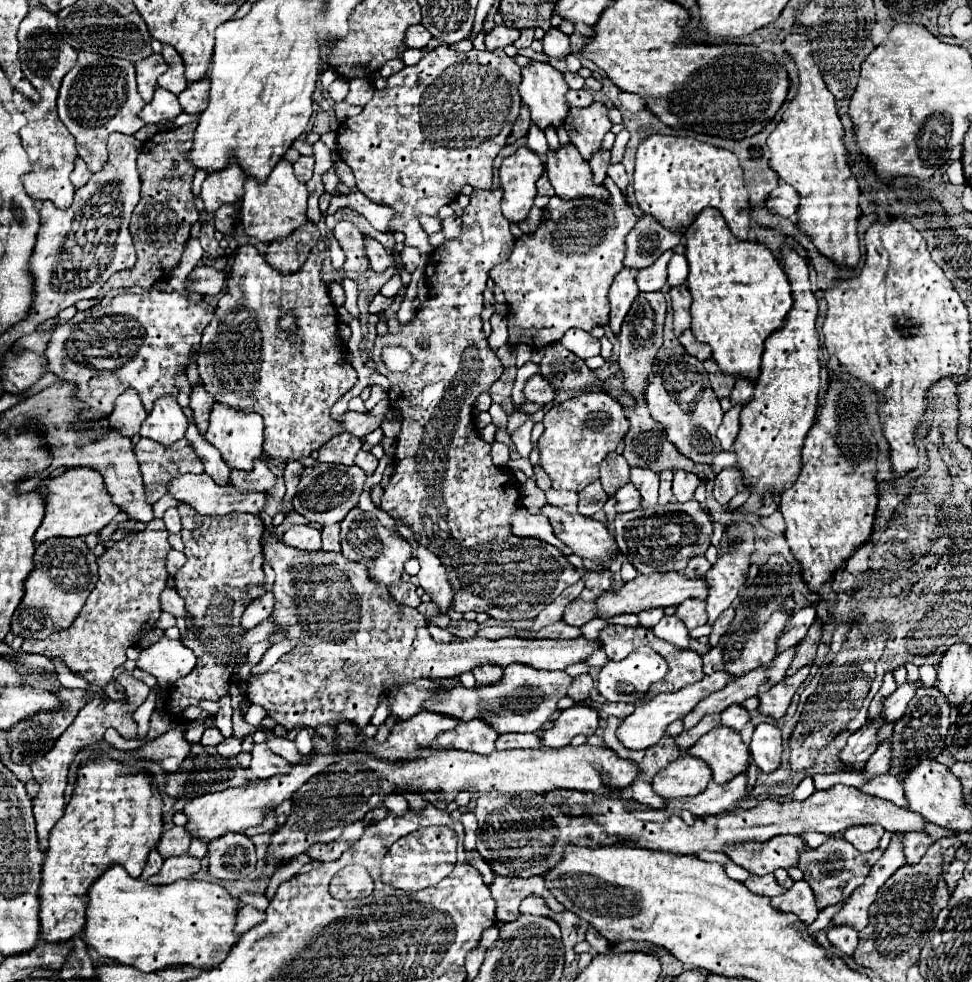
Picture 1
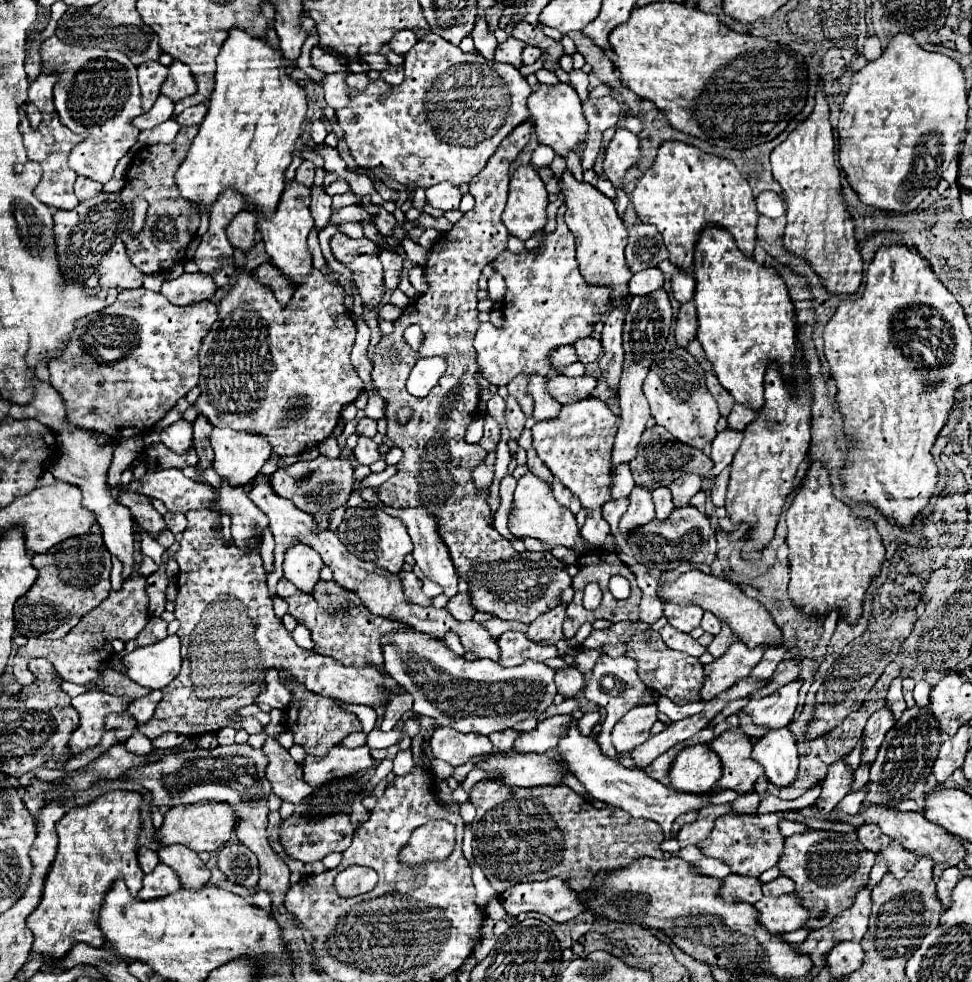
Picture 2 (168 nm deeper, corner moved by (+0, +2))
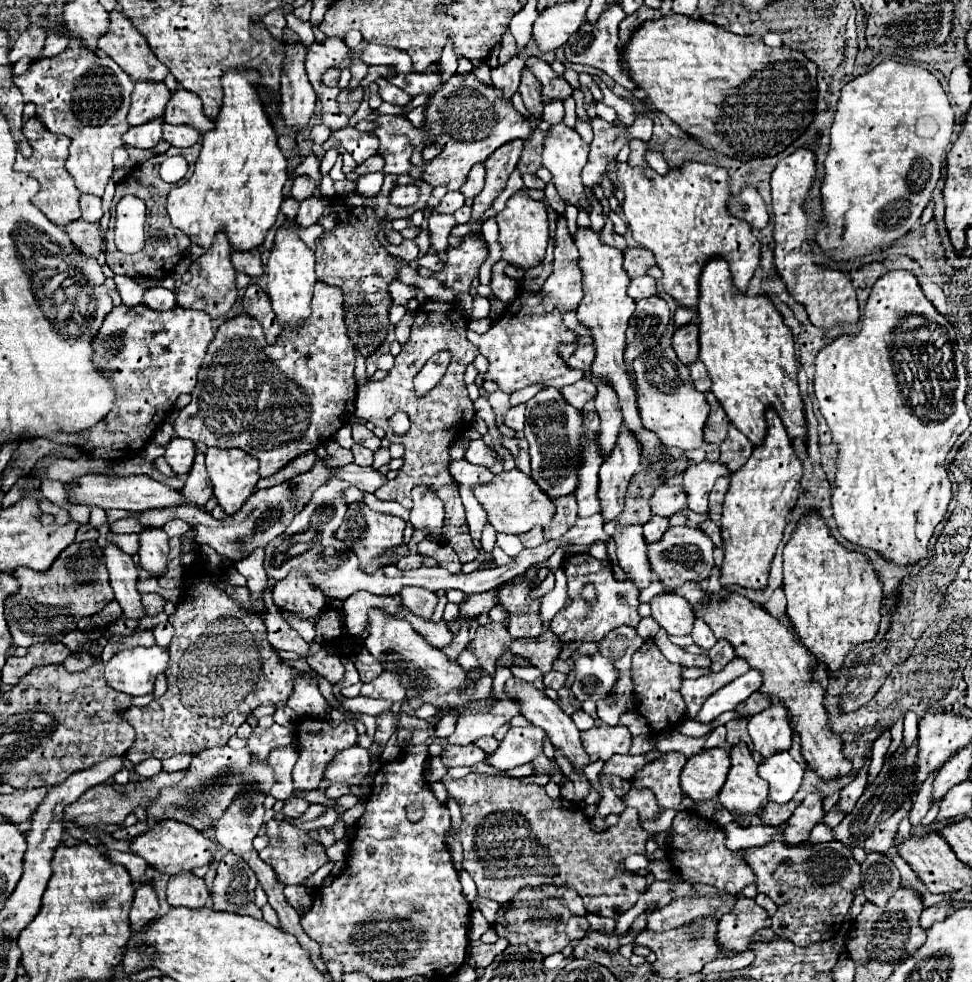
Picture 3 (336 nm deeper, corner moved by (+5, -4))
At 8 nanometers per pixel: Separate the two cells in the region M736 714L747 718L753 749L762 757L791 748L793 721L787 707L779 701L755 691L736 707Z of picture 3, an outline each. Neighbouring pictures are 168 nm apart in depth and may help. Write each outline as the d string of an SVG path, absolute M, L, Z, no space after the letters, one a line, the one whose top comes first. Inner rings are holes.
M755 691L748 699L745 699L736 707L736 714L739 718L747 718L747 716L756 714L760 710L767 709L772 705L773 701L773 698L767 697L759 691Z
M774 700L767 709L747 716L748 733L753 749L764 758L771 752L789 750L792 743L793 721L785 705Z

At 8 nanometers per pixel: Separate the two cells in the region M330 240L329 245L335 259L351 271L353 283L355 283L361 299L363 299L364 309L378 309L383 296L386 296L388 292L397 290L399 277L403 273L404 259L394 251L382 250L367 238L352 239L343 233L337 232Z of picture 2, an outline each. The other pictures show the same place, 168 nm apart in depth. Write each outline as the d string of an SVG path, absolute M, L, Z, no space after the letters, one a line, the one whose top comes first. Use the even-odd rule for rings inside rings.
M340 232L335 233L330 240L335 259L351 271L364 309L378 309L383 296L388 294L383 264L379 258L382 249L367 238L352 239Z
M382 250L379 255L380 261L384 269L384 284L387 292L397 290L399 285L399 277L403 273L403 258L390 250Z

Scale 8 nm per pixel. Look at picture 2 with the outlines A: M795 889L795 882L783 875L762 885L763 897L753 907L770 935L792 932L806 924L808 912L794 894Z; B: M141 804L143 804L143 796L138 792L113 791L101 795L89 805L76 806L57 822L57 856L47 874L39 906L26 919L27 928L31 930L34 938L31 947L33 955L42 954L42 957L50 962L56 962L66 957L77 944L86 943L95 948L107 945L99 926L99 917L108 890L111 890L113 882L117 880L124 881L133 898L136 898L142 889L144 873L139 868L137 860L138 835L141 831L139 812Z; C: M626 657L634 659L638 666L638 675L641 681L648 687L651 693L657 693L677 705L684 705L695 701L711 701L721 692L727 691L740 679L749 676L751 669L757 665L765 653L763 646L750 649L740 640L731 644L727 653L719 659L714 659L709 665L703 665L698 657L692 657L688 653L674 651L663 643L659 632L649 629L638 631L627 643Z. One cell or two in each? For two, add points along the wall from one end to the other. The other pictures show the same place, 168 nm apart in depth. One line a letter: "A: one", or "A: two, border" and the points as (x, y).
A: two, border (793, 893), (778, 895), (763, 896)
B: one
C: two, border (704, 665), (702, 682), (698, 688), (700, 699)

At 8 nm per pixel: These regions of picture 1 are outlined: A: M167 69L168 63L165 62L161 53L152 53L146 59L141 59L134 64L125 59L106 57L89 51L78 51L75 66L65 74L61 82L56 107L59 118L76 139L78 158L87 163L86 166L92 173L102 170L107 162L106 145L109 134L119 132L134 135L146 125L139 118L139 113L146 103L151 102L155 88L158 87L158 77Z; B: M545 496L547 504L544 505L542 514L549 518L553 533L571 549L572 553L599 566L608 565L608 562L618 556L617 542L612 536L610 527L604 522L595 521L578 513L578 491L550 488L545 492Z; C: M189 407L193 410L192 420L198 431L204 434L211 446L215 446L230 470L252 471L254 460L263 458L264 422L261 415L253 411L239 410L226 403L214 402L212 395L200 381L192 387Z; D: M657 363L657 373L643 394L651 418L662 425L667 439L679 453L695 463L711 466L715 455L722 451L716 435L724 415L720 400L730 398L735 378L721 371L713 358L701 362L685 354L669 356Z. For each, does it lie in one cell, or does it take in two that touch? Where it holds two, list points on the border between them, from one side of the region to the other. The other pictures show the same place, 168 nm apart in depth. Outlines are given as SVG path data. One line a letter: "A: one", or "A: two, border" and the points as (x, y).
A: two, border (134, 64), (137, 92), (146, 102)
B: two, border (547, 504), (557, 506), (563, 511), (577, 512)
C: two, border (214, 402), (209, 411), (207, 428), (204, 434)
D: two, border (703, 362), (702, 367), (708, 375), (711, 390), (719, 400)

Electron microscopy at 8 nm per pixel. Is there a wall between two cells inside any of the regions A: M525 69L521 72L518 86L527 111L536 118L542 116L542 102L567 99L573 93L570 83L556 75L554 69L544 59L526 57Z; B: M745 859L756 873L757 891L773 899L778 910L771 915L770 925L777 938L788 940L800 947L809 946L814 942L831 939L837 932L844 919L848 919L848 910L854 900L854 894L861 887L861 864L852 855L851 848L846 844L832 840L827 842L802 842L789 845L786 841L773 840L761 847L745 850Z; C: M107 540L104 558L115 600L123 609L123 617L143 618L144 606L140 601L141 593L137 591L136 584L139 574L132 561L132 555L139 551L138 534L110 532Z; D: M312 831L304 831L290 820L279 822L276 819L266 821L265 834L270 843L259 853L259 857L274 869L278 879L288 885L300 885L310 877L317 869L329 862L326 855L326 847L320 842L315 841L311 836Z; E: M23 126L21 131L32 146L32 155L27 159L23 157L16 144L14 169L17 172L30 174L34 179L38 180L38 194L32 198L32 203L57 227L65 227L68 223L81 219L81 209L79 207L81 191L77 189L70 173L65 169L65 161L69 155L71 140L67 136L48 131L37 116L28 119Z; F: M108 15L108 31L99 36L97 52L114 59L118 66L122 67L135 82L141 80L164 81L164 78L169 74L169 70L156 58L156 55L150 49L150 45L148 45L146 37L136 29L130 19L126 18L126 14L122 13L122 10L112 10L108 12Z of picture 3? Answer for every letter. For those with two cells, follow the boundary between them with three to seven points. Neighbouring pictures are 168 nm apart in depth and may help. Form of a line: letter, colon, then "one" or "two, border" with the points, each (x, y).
A: two, border (525, 68), (540, 83), (543, 101)
B: one
C: two, border (108, 541), (111, 540), (131, 556)
D: one
E: one
F: one

